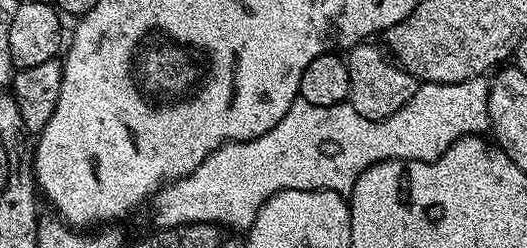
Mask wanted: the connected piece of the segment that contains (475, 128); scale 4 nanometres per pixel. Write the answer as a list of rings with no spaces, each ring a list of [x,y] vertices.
[[[475,79],[473,81],[461,81],[460,83],[452,83],[451,85],[441,85],[440,83],[422,83],[412,95],[412,99],[408,99],[408,103],[404,107],[400,107],[400,111],[396,111],[396,115],[392,115],[383,121],[369,121],[364,119],[364,115],[360,115],[348,103],[333,105],[332,107],[316,107],[316,103],[308,103],[307,101],[296,99],[288,107],[288,111],[284,115],[284,119],[280,119],[280,123],[276,123],[276,127],[269,129],[264,135],[253,137],[251,141],[227,141],[225,145],[220,145],[213,149],[211,153],[205,157],[200,164],[196,166],[187,177],[180,177],[177,181],[163,184],[157,190],[154,201],[154,221],[158,229],[176,229],[180,225],[191,225],[192,223],[208,223],[209,225],[217,225],[219,227],[227,227],[226,225],[242,225],[254,220],[254,214],[258,208],[265,203],[267,199],[274,193],[279,193],[285,189],[331,189],[343,195],[349,194],[354,188],[356,179],[368,167],[372,167],[377,161],[434,161],[440,155],[444,155],[444,151],[448,151],[448,147],[458,141],[462,137],[471,135],[482,135],[490,129],[490,116],[486,108],[488,107],[488,91],[489,84],[485,80]]]

